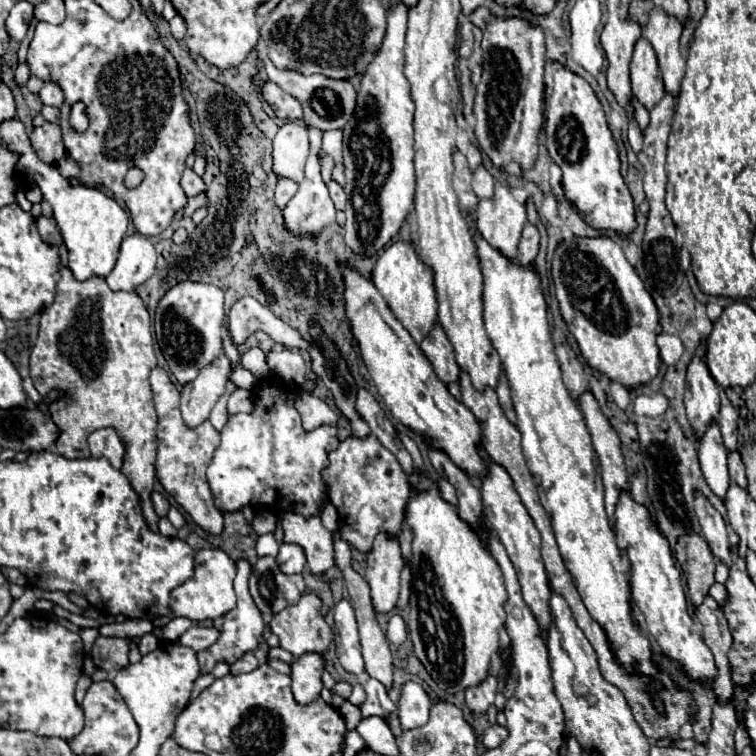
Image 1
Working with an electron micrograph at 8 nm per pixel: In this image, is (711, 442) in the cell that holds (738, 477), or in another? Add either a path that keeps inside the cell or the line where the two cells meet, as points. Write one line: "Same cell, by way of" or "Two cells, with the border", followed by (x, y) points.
Two cells, with the border (729, 452), (729, 455), (727, 456), (727, 466), (729, 469), (729, 476), (731, 482)

